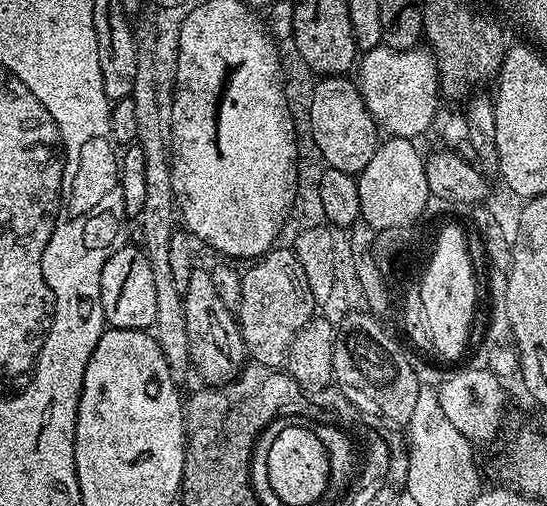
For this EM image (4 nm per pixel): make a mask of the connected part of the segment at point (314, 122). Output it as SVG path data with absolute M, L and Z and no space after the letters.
M329 75L319 79L312 89L311 107L306 117L311 123L317 148L321 149L324 164L358 176L365 169L365 165L373 161L373 153L381 142L381 131L369 113L358 86L349 80L350 78L341 75Z

